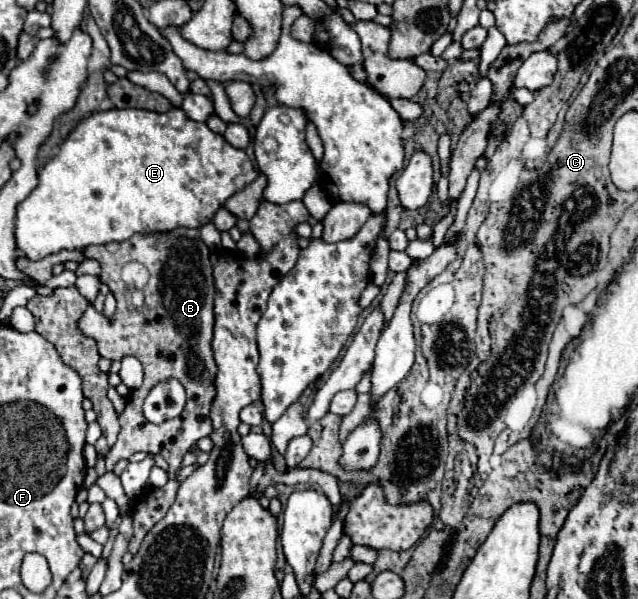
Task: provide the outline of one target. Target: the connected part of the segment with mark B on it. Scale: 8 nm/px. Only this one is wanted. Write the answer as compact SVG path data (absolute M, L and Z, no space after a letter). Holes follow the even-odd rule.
M176 228L172 232L146 232L146 234L134 234L132 240L126 242L118 242L118 244L102 244L102 246L90 246L86 248L86 256L94 258L100 262L102 266L102 274L100 276L114 276L114 284L110 286L112 294L116 296L118 308L114 312L112 318L106 318L103 313L98 313L93 305L88 306L82 316L82 332L86 332L86 336L94 338L98 342L98 352L104 358L110 360L122 360L124 356L134 356L142 362L144 366L144 384L138 390L132 390L128 396L128 404L126 410L120 416L120 434L116 444L110 448L110 452L106 454L106 470L112 472L116 462L122 458L132 456L134 452L142 450L148 454L160 454L166 462L168 462L168 476L170 482L162 488L154 488L148 490L144 496L140 496L132 510L130 510L130 518L134 524L134 532L128 544L128 552L130 546L132 548L140 548L144 536L150 532L150 528L168 512L168 508L174 504L174 496L176 490L180 486L178 482L178 472L182 466L182 458L184 454L204 436L212 434L212 420L210 420L210 408L216 396L216 386L214 386L214 378L216 378L216 362L212 356L212 326L214 326L214 310L212 310L212 302L214 302L214 278L212 278L212 264L210 264L210 250L204 244L204 240L200 238L200 232L196 228ZM128 262L140 262L150 270L150 282L146 282L146 288L132 288L128 290L126 284L120 278L122 266ZM166 378L178 378L184 388L186 388L186 396L188 402L184 406L182 416L166 420L162 424L152 424L144 418L142 414L142 404L146 394L150 392L152 386L158 384L158 380L166 380Z

